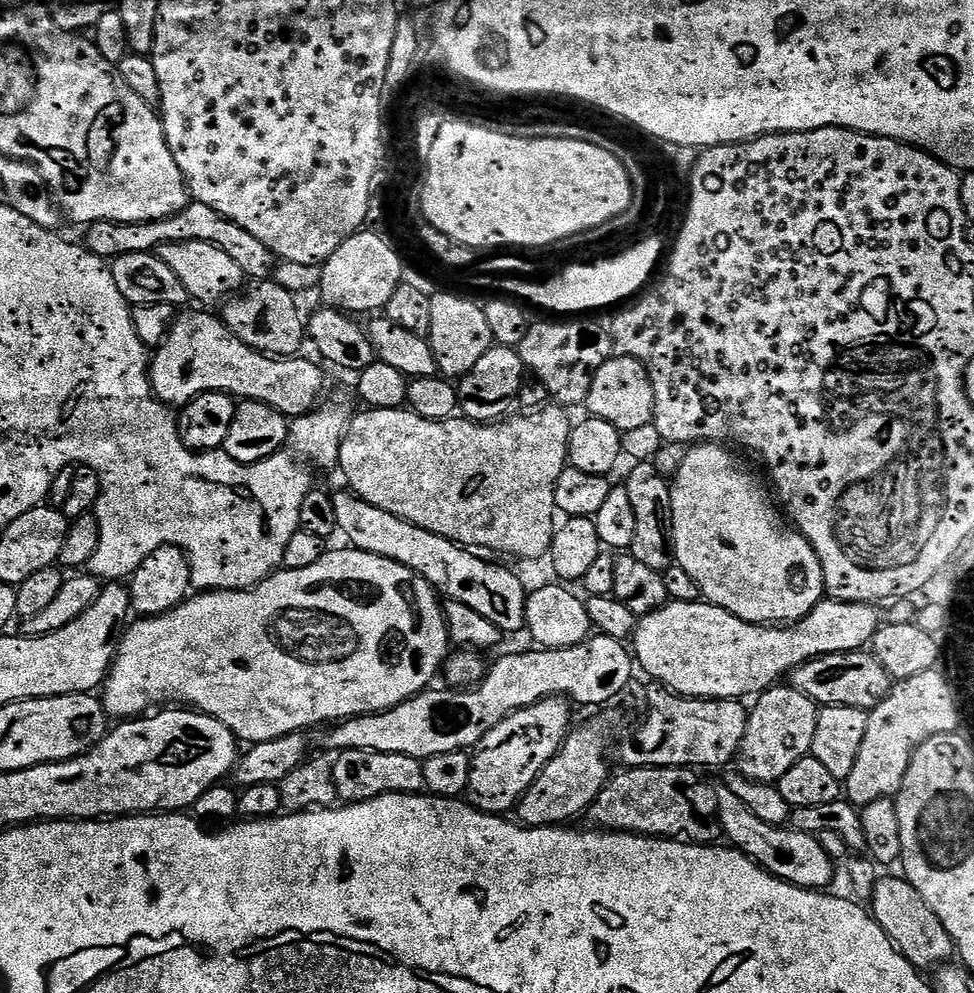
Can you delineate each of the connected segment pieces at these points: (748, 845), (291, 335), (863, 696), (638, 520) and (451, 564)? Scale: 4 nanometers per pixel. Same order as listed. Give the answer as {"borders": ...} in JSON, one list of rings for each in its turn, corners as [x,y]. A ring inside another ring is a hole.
{"borders":[[[[726,786],[717,787],[715,791],[720,831],[723,839],[731,847],[749,856],[772,876],[788,884],[797,884],[799,888],[813,890],[824,890],[829,887],[827,884],[835,878],[838,864],[830,858],[830,854],[826,854],[826,850],[822,850],[817,837],[793,832],[788,826],[770,826],[770,822],[762,822],[762,818],[757,818],[754,810],[744,805]]],[[[260,282],[253,288],[253,292],[245,291],[223,305],[224,325],[256,352],[277,358],[295,357],[299,353],[296,351],[306,344],[306,320],[303,315],[300,317],[293,293],[280,282]]],[[[868,650],[839,652],[829,656],[819,656],[807,660],[790,674],[791,687],[806,694],[818,706],[850,706],[868,712],[879,706],[892,693],[892,675],[878,662],[878,658]]],[[[636,462],[631,467],[626,481],[630,506],[634,506],[634,542],[630,555],[663,573],[676,564],[676,548],[672,545],[672,486],[658,474],[652,462]]],[[[337,491],[332,501],[338,514],[339,535],[344,535],[351,547],[366,554],[390,558],[414,570],[418,576],[426,578],[441,597],[462,602],[470,606],[470,610],[478,610],[478,614],[490,618],[501,633],[516,632],[519,628],[521,631],[525,627],[528,592],[510,569],[491,564],[480,557],[483,555],[456,544],[450,538],[422,530],[394,514],[386,514],[386,510],[378,510],[378,506],[370,506],[370,502],[351,491],[343,491]]]]}

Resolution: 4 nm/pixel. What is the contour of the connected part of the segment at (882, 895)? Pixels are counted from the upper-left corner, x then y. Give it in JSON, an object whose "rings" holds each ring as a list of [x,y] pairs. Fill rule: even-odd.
{"rings":[[[881,875],[877,879],[870,901],[872,916],[917,970],[932,970],[949,963],[954,956],[954,945],[946,926],[942,926],[938,914],[934,914],[930,906],[926,906],[926,898],[922,898],[922,894],[914,890],[912,883],[907,878],[897,876]]]}

